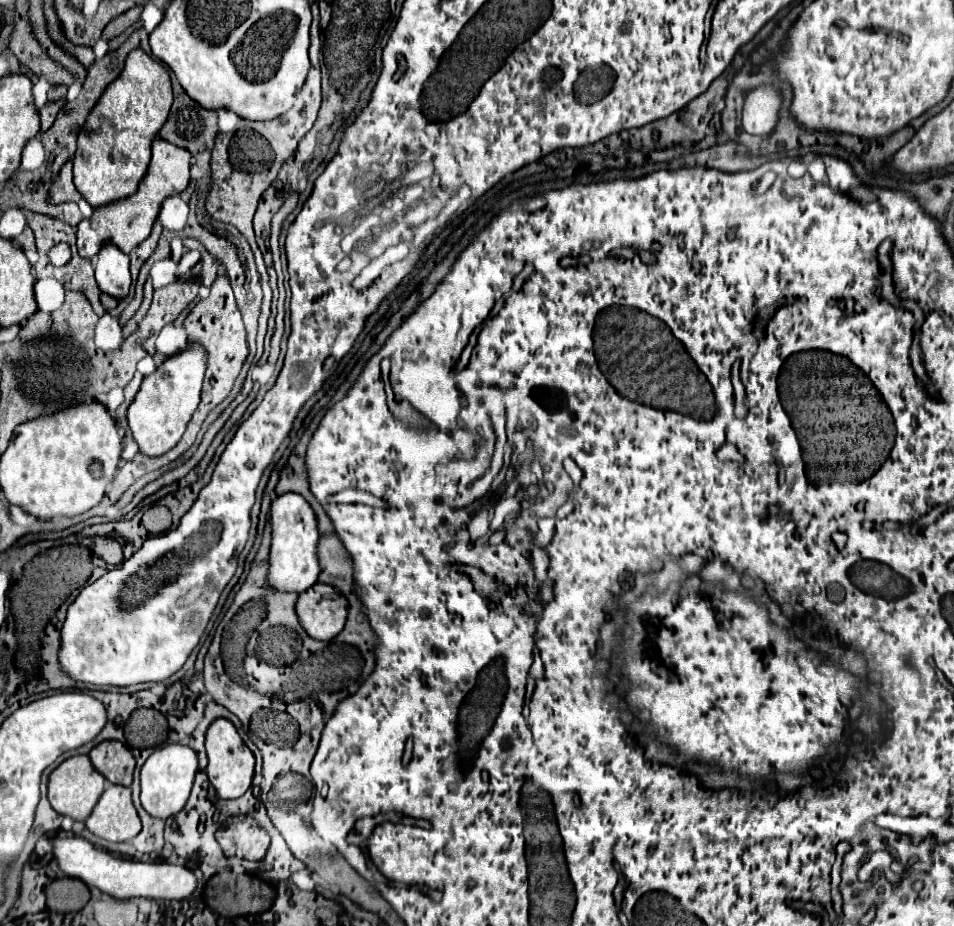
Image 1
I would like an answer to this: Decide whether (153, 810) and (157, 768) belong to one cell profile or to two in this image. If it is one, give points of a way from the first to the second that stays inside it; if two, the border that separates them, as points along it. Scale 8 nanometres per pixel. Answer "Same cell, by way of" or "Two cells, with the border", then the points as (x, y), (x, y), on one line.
Same cell, by way of (154, 790)

